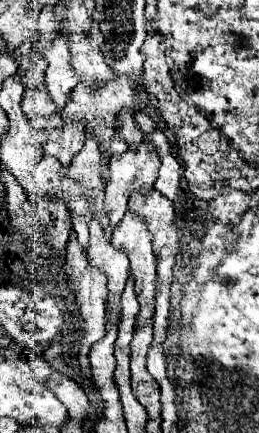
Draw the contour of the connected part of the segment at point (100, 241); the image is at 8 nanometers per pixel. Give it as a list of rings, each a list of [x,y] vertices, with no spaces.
[[[95,216],[89,224],[89,246],[87,246],[87,256],[89,262],[95,266],[101,266],[103,272],[107,274],[107,288],[109,288],[109,298],[111,304],[119,306],[119,298],[123,294],[125,282],[129,278],[129,258],[123,250],[117,250],[105,236],[103,228],[99,222],[99,216]]]

